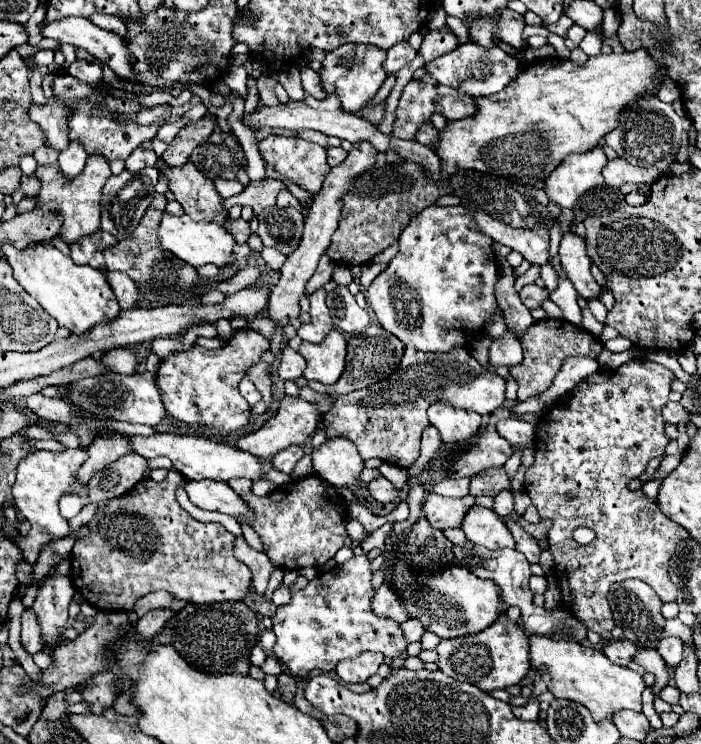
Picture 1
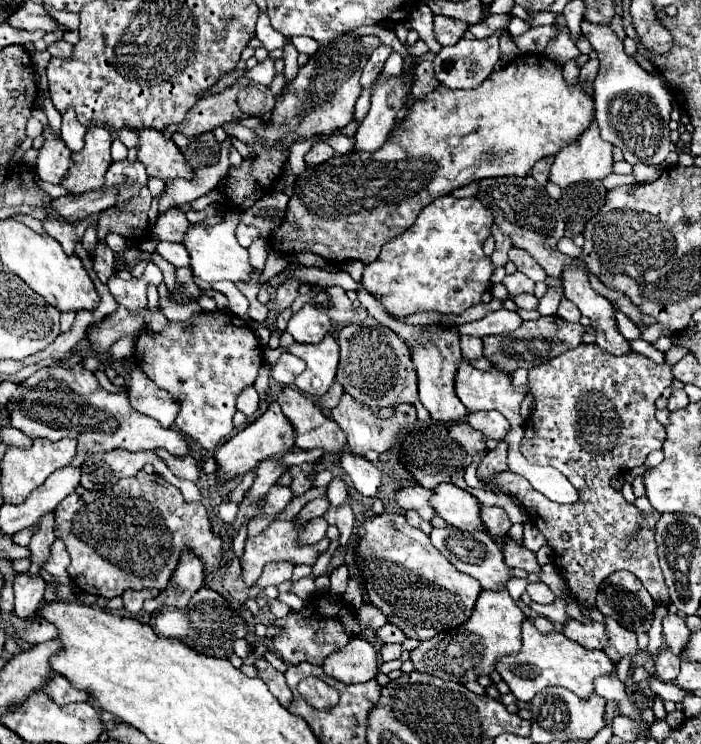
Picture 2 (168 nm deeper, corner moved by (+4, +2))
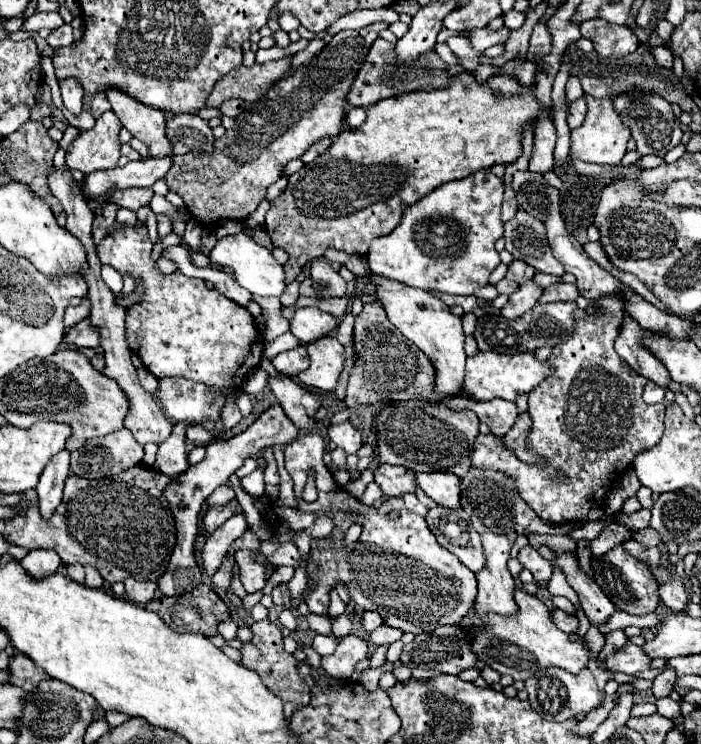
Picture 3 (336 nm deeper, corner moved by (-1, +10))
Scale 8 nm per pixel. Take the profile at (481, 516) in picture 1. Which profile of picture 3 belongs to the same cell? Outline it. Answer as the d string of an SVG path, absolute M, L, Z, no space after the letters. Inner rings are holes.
M417 472L419 488L445 508L461 508L461 480L449 472Z

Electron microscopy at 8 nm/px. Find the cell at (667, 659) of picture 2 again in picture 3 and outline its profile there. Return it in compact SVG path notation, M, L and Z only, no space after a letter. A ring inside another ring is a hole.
M669 668L669 670L663 670L663 672L653 680L653 688L651 688L653 696L655 696L655 698L665 698L665 696L669 696L669 694L673 692L675 680L677 680L675 670L671 670L671 668Z

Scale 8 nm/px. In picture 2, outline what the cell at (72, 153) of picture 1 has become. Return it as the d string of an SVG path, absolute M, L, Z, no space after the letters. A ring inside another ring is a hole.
M68 108L64 114L62 114L62 140L66 142L66 146L72 150L72 152L80 152L84 148L84 134L86 134L86 128L76 120L76 114L72 108Z

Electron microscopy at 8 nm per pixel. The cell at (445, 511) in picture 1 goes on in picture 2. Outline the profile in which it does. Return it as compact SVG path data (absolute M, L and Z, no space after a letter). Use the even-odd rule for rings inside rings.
M416 486L416 488L400 488L396 492L398 506L402 506L406 510L418 512L428 522L436 516L436 510L432 508L430 498L432 498L432 492L426 490L426 488L422 488L422 486Z

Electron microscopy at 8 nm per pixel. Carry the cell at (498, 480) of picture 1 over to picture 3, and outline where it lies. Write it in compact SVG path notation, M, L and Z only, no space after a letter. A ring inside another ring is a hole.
M523 412L523 414L519 414L513 428L503 436L503 440L505 440L505 446L509 450L513 450L519 460L523 460L527 464L539 464L539 456L529 454L529 450L527 450L529 428L531 428L531 416L529 416L529 412Z

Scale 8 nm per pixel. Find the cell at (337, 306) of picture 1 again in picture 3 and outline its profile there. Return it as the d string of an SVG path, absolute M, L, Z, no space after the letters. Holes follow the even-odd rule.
M323 258L313 260L311 264L311 278L313 278L313 288L317 290L319 296L323 298L341 298L345 294L345 280L339 276L339 272Z

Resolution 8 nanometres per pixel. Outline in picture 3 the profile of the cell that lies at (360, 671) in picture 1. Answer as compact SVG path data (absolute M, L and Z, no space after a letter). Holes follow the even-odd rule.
M345 636L337 644L337 650L333 654L321 658L321 668L331 678L345 678L347 680L353 674L355 664L359 660L367 658L367 654L369 654L369 644L363 638Z

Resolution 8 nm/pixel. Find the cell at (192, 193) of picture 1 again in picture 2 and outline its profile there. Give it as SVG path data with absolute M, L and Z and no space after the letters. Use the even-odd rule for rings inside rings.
M158 130L138 132L138 160L146 166L150 178L170 182L174 178L194 178L194 168L186 164L184 156L172 140L166 140Z

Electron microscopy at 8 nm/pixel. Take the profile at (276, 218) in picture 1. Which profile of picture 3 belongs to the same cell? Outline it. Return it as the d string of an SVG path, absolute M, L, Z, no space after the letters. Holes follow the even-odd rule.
M281 176L277 182L273 182L273 184L267 188L267 200L273 202L273 200L275 200L283 190L285 190L285 186L287 186L287 178Z

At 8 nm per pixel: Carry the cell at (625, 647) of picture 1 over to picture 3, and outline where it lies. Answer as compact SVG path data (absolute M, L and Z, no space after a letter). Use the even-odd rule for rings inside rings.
M557 608L551 610L551 620L553 620L553 624L555 624L559 630L563 630L563 632L567 632L567 634L577 632L577 628L579 628L577 616L569 616L569 614L565 614L565 612L557 610Z

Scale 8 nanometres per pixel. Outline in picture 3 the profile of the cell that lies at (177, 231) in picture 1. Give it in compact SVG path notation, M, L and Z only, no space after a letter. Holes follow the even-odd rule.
M245 232L237 234L237 236L225 236L223 240L219 240L215 244L215 248L211 250L211 262L213 264L221 264L223 268L231 268L237 276L239 286L247 288L251 294L257 296L281 296L285 292L285 270L283 266L273 258L273 254L255 244L251 236L247 236Z

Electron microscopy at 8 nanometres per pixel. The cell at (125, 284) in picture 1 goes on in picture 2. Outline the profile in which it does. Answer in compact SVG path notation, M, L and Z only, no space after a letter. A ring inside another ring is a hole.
M98 242L98 250L94 252L92 260L94 260L94 272L96 272L98 280L102 284L108 284L108 280L112 276L116 276L116 268L114 268L116 266L116 254L106 244Z

